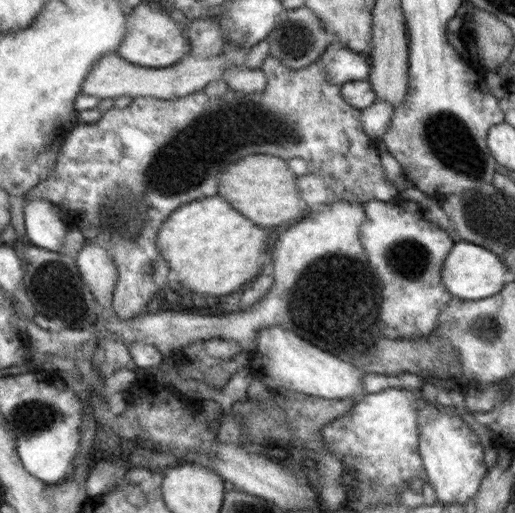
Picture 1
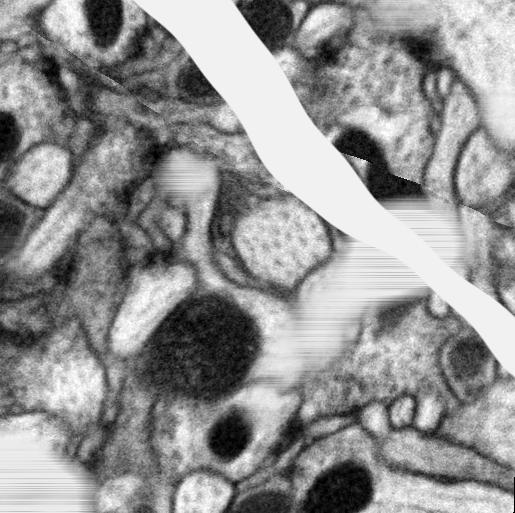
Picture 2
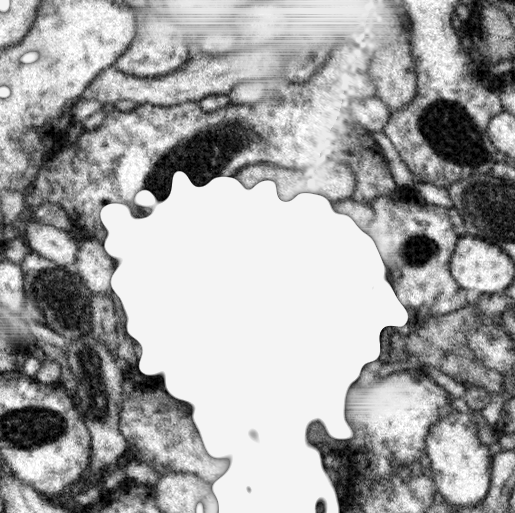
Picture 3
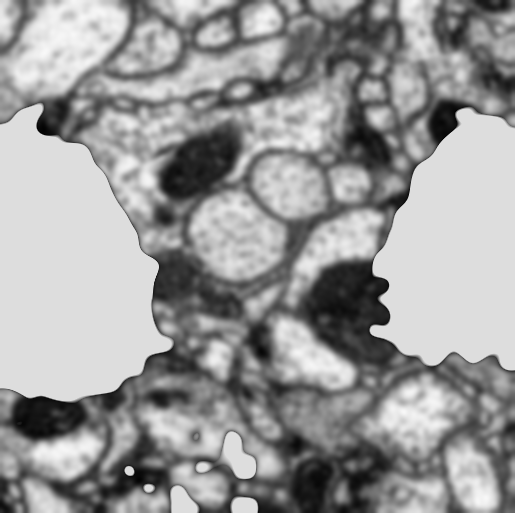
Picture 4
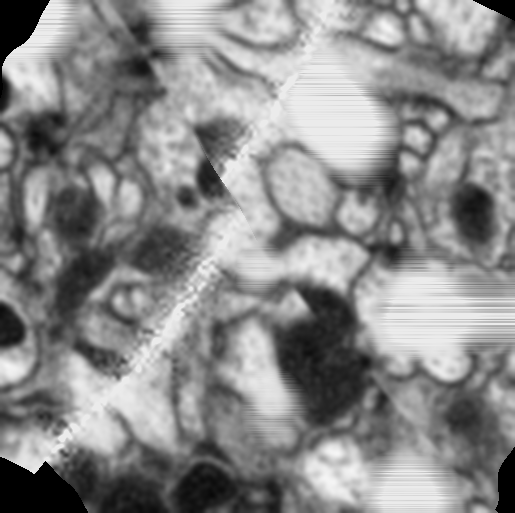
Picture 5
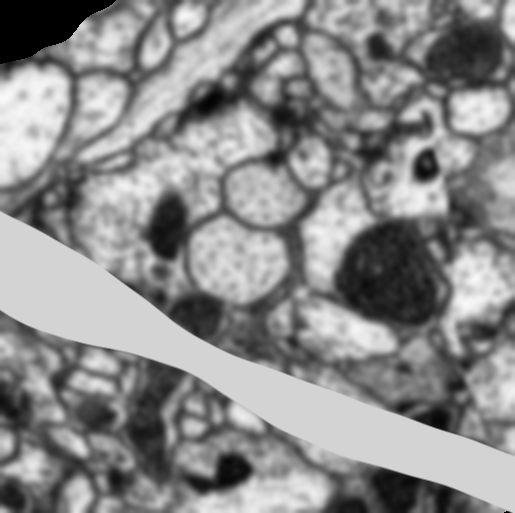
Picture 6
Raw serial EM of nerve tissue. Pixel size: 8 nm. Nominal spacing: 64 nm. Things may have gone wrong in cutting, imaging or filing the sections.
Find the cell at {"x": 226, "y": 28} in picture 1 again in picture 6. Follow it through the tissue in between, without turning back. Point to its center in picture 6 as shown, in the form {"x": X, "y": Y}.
{"x": 189, "y": 17}

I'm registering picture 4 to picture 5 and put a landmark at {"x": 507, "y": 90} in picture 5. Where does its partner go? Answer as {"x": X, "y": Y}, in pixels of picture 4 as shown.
{"x": 402, "y": 15}

